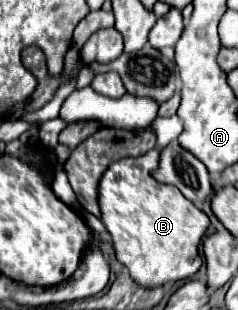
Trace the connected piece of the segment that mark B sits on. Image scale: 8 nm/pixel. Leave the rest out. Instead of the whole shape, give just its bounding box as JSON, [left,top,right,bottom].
[99,150,209,286]

